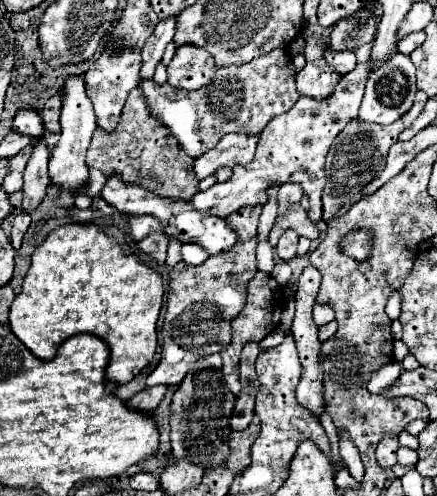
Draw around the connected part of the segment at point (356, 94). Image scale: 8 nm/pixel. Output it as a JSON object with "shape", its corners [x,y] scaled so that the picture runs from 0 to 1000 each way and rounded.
{"shape":[[[833,89],[815,101],[815,121],[819,121],[815,137],[778,157],[769,181],[746,202],[723,206],[705,194],[686,194],[686,202],[654,230],[618,242],[613,254],[595,266],[595,286],[590,286],[590,302],[586,302],[577,331],[540,335],[526,363],[517,363],[508,371],[490,371],[471,387],[444,391],[444,399],[435,399],[430,411],[449,415],[449,423],[462,423],[462,431],[471,427],[471,431],[485,431],[499,440],[517,440],[522,431],[531,431],[558,415],[604,411],[609,379],[618,371],[682,367],[709,403],[705,440],[714,448],[728,448],[737,440],[732,387],[746,371],[741,319],[746,319],[764,278],[787,262],[787,254],[801,242],[810,242],[819,234],[833,173],[842,161],[847,97],[851,97],[851,89]]]}

